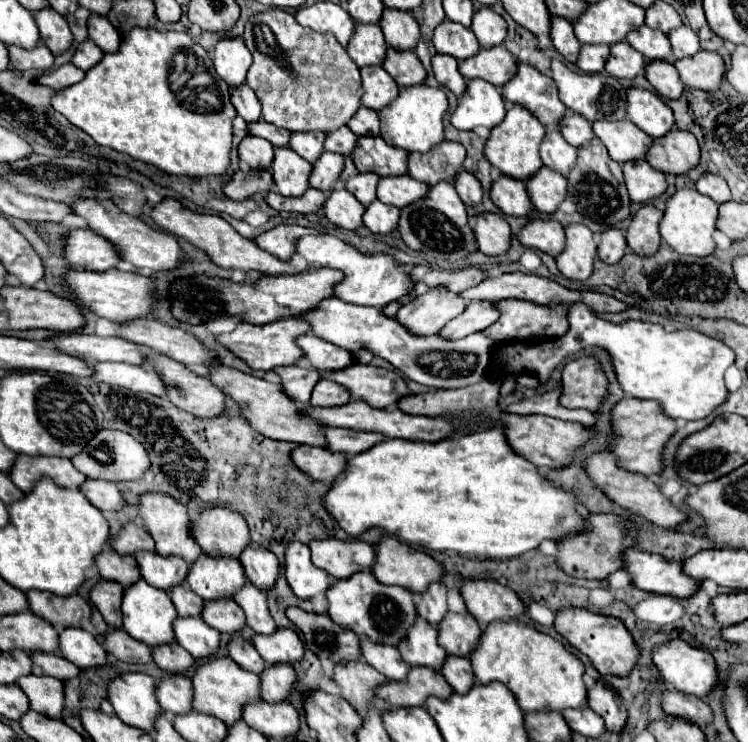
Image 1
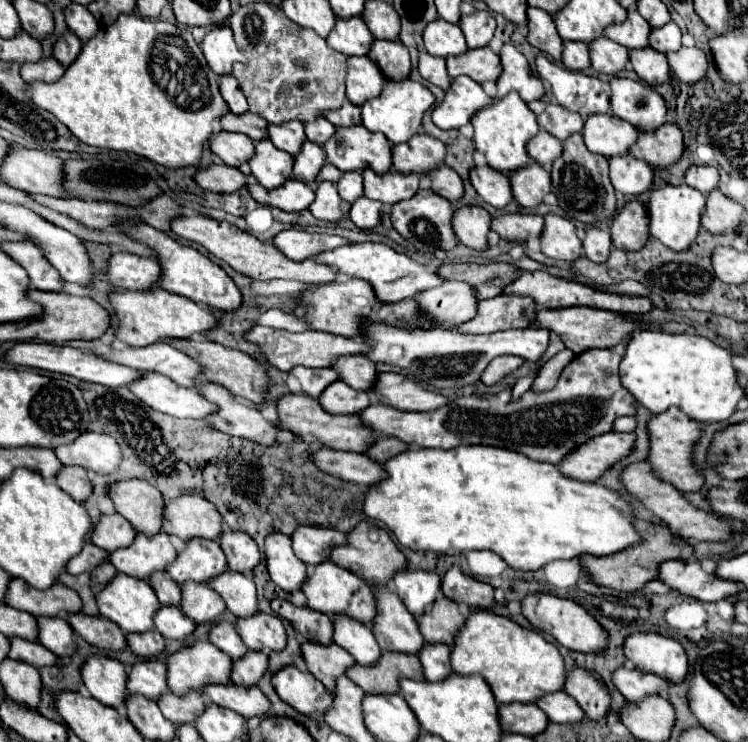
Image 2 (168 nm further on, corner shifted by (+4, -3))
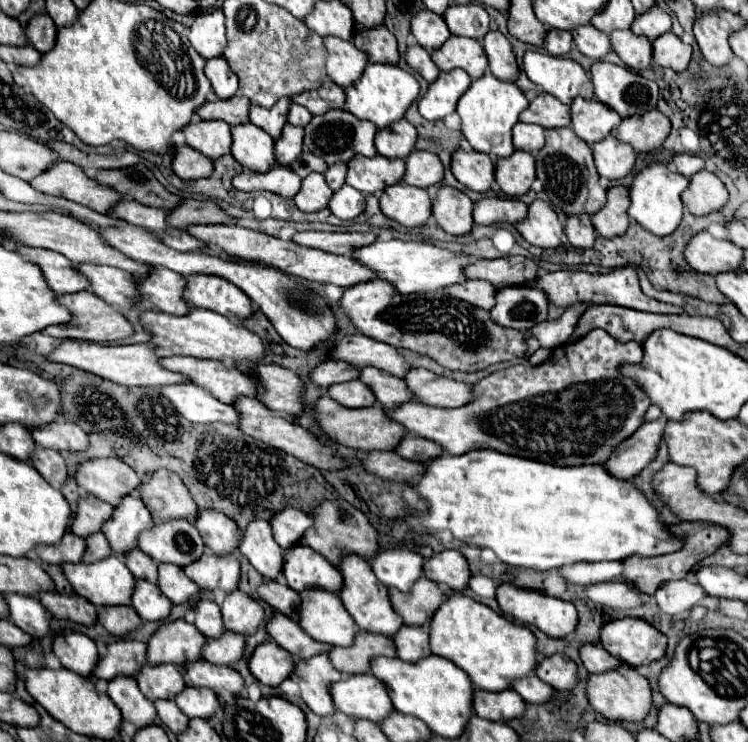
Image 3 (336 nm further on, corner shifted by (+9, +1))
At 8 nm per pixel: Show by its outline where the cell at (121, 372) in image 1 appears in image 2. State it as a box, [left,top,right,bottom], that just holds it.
[128,371,216,419]

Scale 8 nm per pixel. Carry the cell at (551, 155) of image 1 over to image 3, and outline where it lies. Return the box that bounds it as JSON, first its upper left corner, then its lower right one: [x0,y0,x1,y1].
[513,121,545,155]

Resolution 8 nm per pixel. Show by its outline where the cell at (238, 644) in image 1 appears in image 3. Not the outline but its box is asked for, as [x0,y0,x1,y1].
[185,599,225,637]

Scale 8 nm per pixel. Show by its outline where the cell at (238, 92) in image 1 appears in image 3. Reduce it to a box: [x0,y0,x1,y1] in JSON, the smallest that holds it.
[205,57,239,99]

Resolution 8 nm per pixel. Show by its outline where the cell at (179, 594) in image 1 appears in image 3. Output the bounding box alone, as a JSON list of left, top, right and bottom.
[123,549,157,583]

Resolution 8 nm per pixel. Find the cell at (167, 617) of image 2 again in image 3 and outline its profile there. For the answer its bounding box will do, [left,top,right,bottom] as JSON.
[131,579,171,621]

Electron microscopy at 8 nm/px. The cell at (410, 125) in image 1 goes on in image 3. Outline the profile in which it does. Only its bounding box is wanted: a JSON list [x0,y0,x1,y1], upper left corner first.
[345,63,419,127]

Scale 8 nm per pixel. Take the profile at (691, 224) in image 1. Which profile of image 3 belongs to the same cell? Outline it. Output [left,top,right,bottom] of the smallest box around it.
[629,163,689,235]

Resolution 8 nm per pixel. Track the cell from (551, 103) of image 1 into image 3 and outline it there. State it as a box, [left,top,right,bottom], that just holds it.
[483,31,519,81]

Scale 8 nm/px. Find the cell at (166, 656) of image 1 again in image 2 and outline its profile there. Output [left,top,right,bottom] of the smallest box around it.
[128,631,166,659]

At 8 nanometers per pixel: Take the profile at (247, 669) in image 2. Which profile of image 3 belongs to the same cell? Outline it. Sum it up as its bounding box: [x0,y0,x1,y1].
[203,631,243,665]

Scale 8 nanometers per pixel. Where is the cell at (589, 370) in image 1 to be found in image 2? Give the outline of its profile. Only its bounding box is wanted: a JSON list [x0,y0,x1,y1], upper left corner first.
[358,349,636,465]

